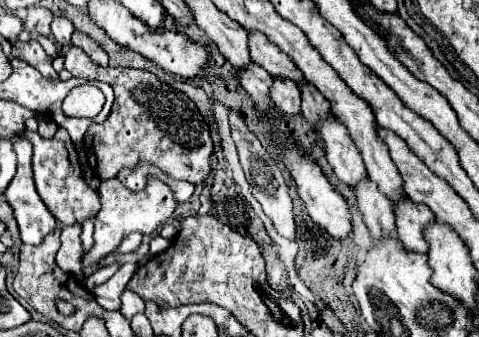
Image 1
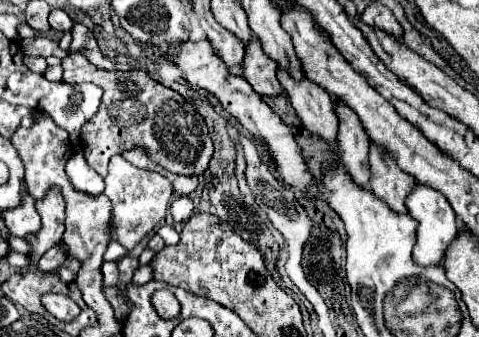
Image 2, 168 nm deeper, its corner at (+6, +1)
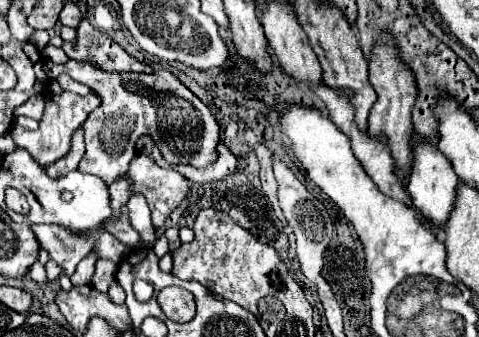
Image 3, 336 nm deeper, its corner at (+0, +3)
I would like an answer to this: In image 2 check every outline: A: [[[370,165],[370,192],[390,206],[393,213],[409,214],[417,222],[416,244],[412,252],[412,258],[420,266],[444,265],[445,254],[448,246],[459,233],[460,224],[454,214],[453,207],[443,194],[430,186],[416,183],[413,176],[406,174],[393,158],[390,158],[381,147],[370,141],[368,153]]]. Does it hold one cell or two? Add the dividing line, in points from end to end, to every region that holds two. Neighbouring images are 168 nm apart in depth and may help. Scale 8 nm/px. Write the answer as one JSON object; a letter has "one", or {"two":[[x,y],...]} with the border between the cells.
{"A":{"two":[[416,183],[412,188],[412,192],[405,199],[409,213]]}}

